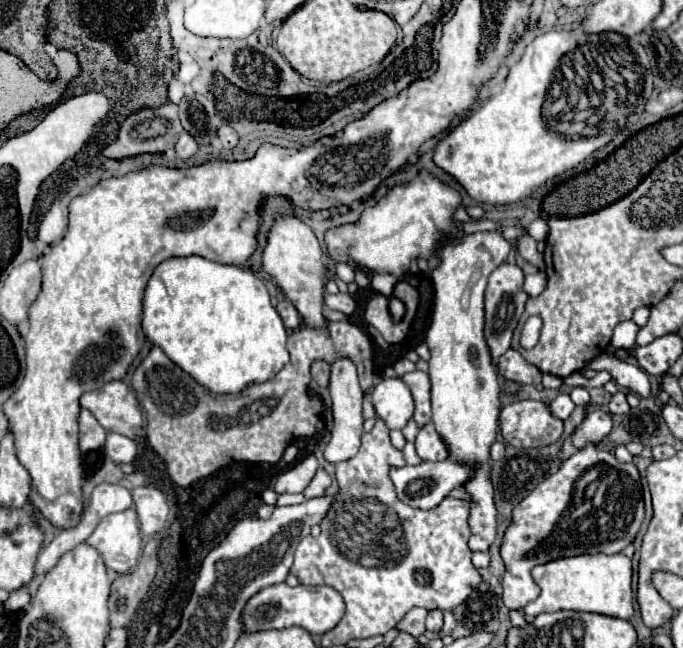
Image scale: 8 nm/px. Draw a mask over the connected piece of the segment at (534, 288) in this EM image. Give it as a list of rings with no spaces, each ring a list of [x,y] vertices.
[[[534,272],[534,274],[526,276],[524,290],[528,292],[528,296],[538,296],[544,292],[544,288],[546,288],[546,274],[544,272]]]

